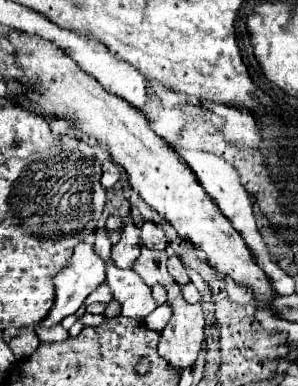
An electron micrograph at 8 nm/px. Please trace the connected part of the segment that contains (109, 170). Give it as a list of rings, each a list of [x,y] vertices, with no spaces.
[[[104,161],[104,165],[102,165],[102,179],[100,179],[102,187],[106,187],[106,189],[114,187],[114,183],[120,177],[122,177],[122,169],[114,161]]]

